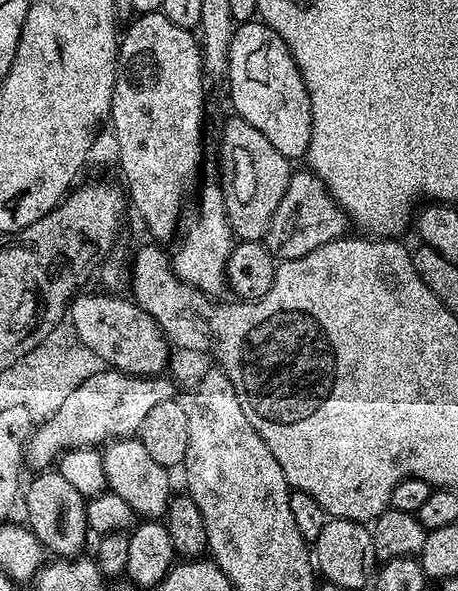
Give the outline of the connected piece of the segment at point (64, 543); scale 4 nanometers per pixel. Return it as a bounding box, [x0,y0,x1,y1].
[23,470,91,557]

